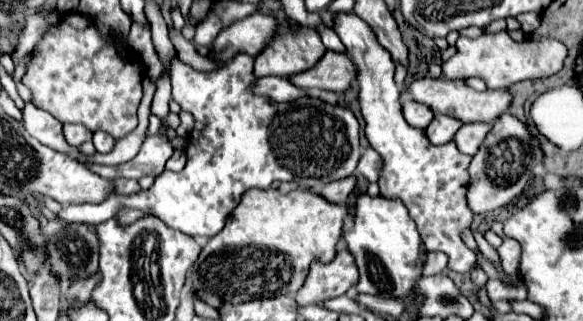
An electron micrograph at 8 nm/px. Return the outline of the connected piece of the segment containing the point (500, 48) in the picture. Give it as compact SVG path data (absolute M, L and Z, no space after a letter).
M507 31L499 33L487 33L477 39L459 37L457 39L457 53L443 63L443 73L449 79L467 79L467 77L479 77L487 83L489 89L505 89L509 85L515 85L525 79L543 79L559 73L563 69L563 61L567 57L567 49L561 45L561 41L555 39L525 39L521 43L513 41Z

